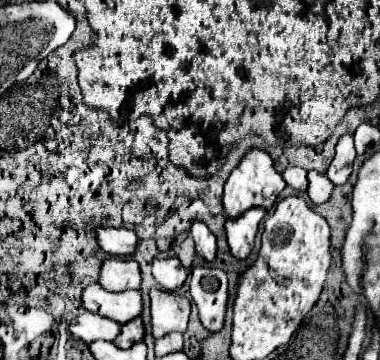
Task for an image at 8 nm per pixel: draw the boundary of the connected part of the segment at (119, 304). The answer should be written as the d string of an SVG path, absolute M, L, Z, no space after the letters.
M93 283L93 285L85 287L81 299L83 299L83 305L87 311L115 319L121 325L139 317L143 311L141 291L109 293L109 291L101 289L99 283Z

